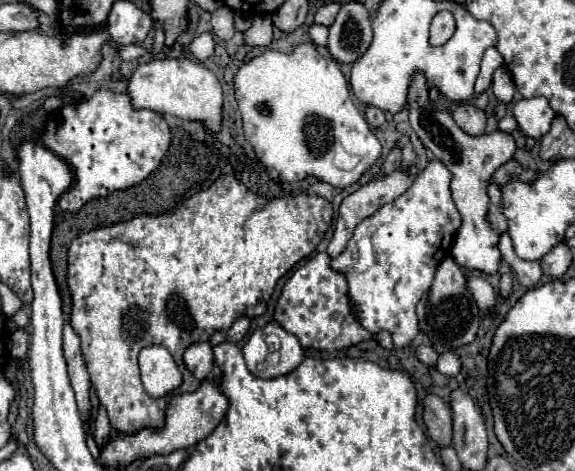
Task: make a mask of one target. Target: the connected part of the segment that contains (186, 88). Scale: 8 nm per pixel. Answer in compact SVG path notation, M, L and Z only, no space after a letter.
M164 58L138 64L128 80L126 94L130 96L134 110L148 108L152 112L172 114L184 120L202 120L212 132L220 130L224 92L218 78L200 62L188 58Z

